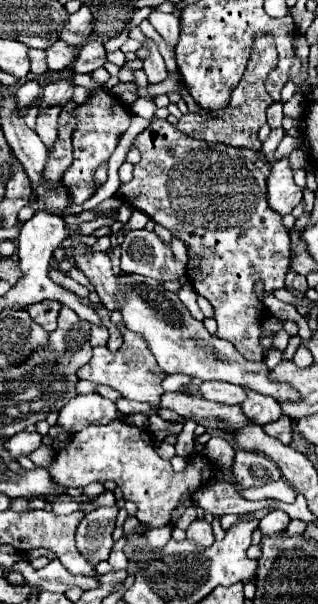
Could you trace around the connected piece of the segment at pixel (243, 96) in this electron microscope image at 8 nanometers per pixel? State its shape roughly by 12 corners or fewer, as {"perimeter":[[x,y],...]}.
{"perimeter":[[271,36],[255,38],[251,60],[223,110],[187,112],[191,138],[261,150],[265,90],[277,66]]}

